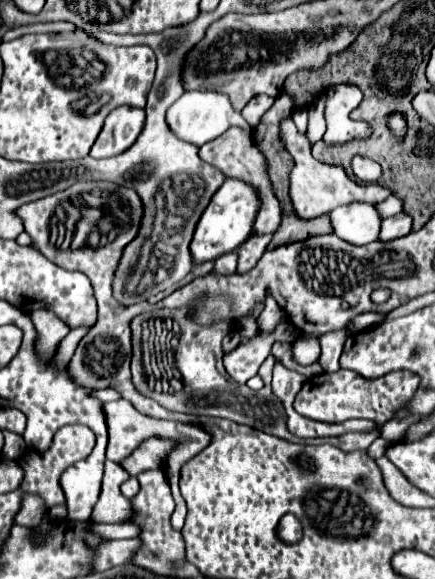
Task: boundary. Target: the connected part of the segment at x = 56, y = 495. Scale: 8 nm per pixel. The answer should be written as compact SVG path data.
M66 425L60 428L54 436L54 444L46 452L38 452L30 450L28 456L24 456L20 460L22 468L26 468L26 480L22 482L22 492L38 492L46 504L52 508L54 504L65 504L65 496L62 496L62 488L60 488L60 476L74 462L85 459L90 455L96 443L94 433L86 426Z

